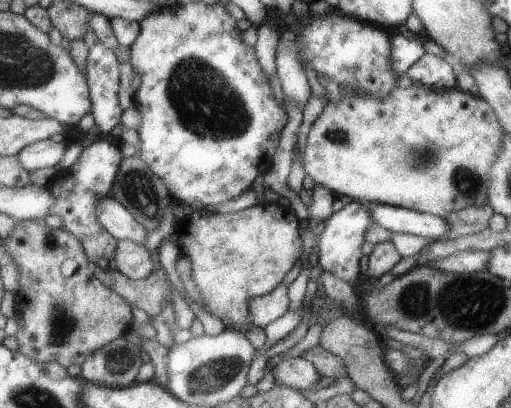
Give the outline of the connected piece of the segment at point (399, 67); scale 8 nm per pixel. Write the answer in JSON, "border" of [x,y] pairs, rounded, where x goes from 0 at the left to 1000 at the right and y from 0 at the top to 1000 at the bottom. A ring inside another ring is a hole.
{"border":[[[777,81],[765,96],[765,150],[767,150],[767,174],[779,179],[793,179],[798,164],[812,154],[834,132],[830,115],[826,115],[828,83],[814,86],[808,96],[796,96]]]}

